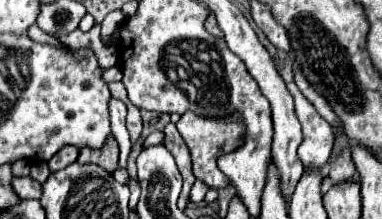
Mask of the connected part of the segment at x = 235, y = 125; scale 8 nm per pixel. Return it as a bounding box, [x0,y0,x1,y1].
[177,112,245,190]

